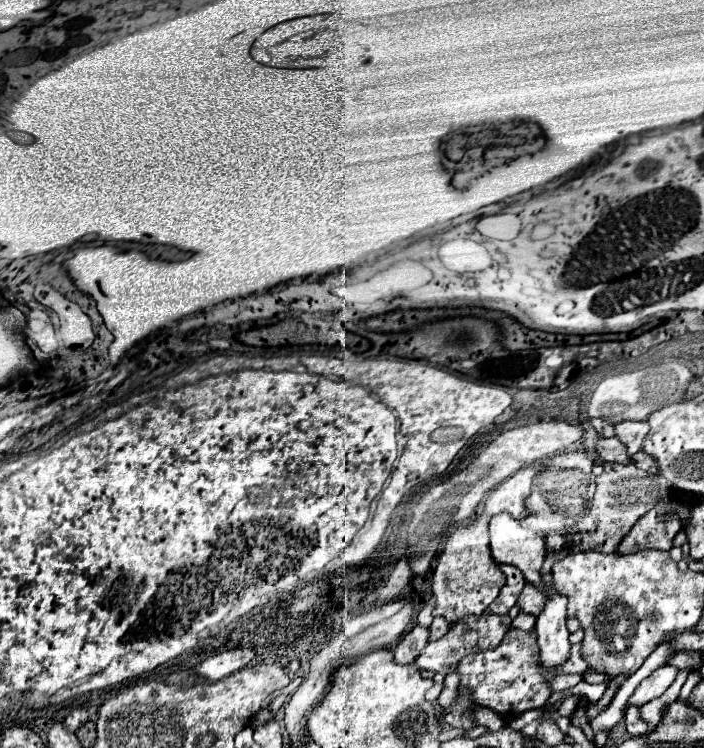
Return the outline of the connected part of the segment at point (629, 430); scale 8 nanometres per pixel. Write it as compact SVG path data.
M619 422L615 430L617 438L627 446L629 456L643 450L643 438L647 436L647 422Z

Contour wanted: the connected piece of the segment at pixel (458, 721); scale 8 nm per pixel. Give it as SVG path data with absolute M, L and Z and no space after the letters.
M459 692L457 700L453 706L445 708L445 714L439 714L439 718L443 718L449 726L461 728L461 730L469 730L475 724L469 718L469 706L473 704L473 700L467 696L467 692Z

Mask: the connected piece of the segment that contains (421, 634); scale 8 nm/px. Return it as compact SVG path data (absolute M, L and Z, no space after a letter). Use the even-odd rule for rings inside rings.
M415 626L409 634L405 634L399 644L395 646L395 662L397 664L413 664L413 660L421 654L421 650L427 646L429 630L423 626Z

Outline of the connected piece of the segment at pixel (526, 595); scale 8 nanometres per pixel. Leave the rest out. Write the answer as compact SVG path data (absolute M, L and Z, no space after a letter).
M527 584L523 588L523 592L519 594L519 600L517 600L517 606L521 608L521 612L527 612L527 614L533 614L533 616L539 616L539 612L543 610L545 606L545 600L547 596L543 592L539 592L535 586Z

